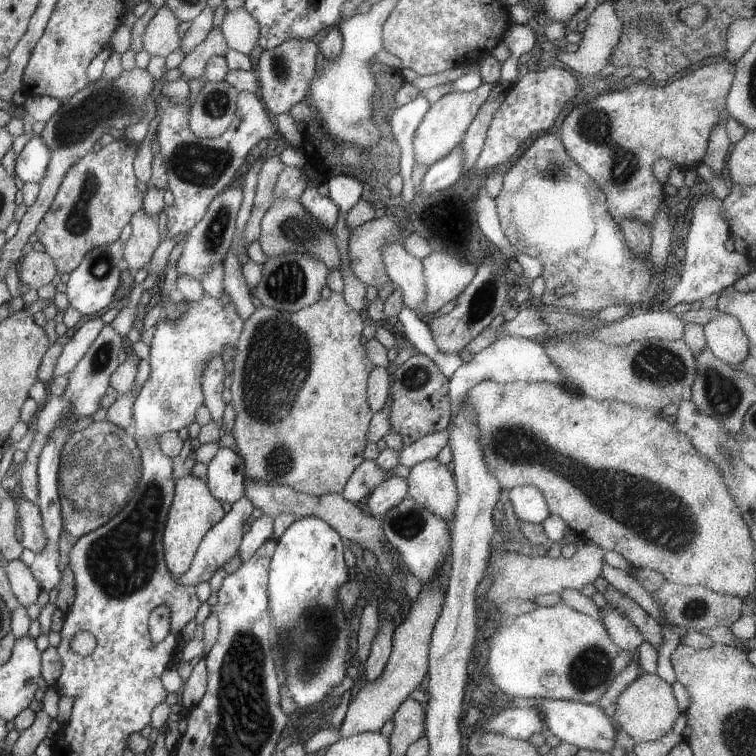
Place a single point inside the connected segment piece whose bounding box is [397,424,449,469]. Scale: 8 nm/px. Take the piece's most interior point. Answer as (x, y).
(425, 448)

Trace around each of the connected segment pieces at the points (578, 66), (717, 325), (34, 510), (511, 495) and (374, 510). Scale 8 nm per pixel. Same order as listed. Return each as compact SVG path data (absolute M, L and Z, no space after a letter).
M597 3L585 20L587 24L577 50L557 56L563 66L578 72L585 79L593 79L608 64L607 58L621 34L623 22L615 15L614 4L611 3Z
M717 311L717 316L701 328L706 347L718 360L738 367L747 356L748 340L732 315Z
M27 500L19 504L16 526L21 528L21 540L19 540L21 548L28 549L30 552L41 552L45 546L45 536L41 528L39 508L35 504Z
M535 486L514 487L503 492L509 500L517 520L526 524L539 524L549 515L547 504Z
M393 475L377 484L367 496L367 509L373 517L382 517L387 510L399 504L407 497L406 480Z

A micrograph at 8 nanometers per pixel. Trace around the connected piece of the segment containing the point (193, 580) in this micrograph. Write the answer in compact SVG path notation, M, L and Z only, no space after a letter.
M241 496L239 500L235 500L231 504L231 510L227 514L224 514L223 518L201 538L201 542L197 546L197 551L191 560L191 564L189 564L189 569L185 570L185 573L181 574L181 577L175 578L177 584L195 586L201 582L209 581L213 574L215 574L217 568L222 568L227 560L233 558L238 553L239 544L244 534L241 526L246 524L246 520L251 515L253 508L253 504L249 502L249 498L245 496Z

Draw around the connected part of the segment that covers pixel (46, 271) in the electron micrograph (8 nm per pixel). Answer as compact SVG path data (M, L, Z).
M30 251L22 257L18 262L19 268L16 268L19 282L35 291L50 283L58 273L55 264L45 252Z

